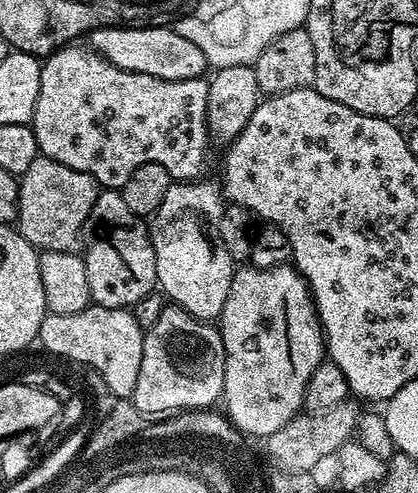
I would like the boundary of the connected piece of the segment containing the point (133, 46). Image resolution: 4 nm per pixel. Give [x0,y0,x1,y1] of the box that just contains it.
[87,26,210,80]

